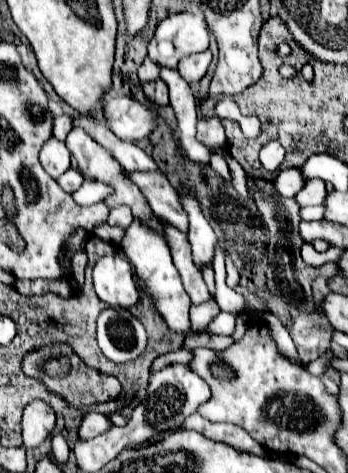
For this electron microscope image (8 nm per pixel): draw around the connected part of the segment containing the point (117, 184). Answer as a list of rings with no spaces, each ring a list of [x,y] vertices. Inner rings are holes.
[[[72,128],[70,134],[68,134],[68,138],[66,138],[66,146],[70,150],[70,158],[72,158],[72,168],[74,170],[82,172],[84,178],[100,180],[100,182],[112,186],[114,192],[106,198],[108,208],[116,208],[120,204],[126,204],[126,206],[130,206],[134,218],[140,218],[140,222],[148,230],[164,236],[164,224],[162,224],[162,220],[156,220],[156,214],[152,214],[152,210],[148,208],[148,200],[144,200],[144,194],[140,192],[140,188],[136,188],[136,184],[132,184],[132,180],[128,178],[128,172],[120,166],[120,162],[106,148],[102,148],[100,144],[96,144],[96,140],[92,140],[88,136],[88,132],[84,132],[84,128]]]

